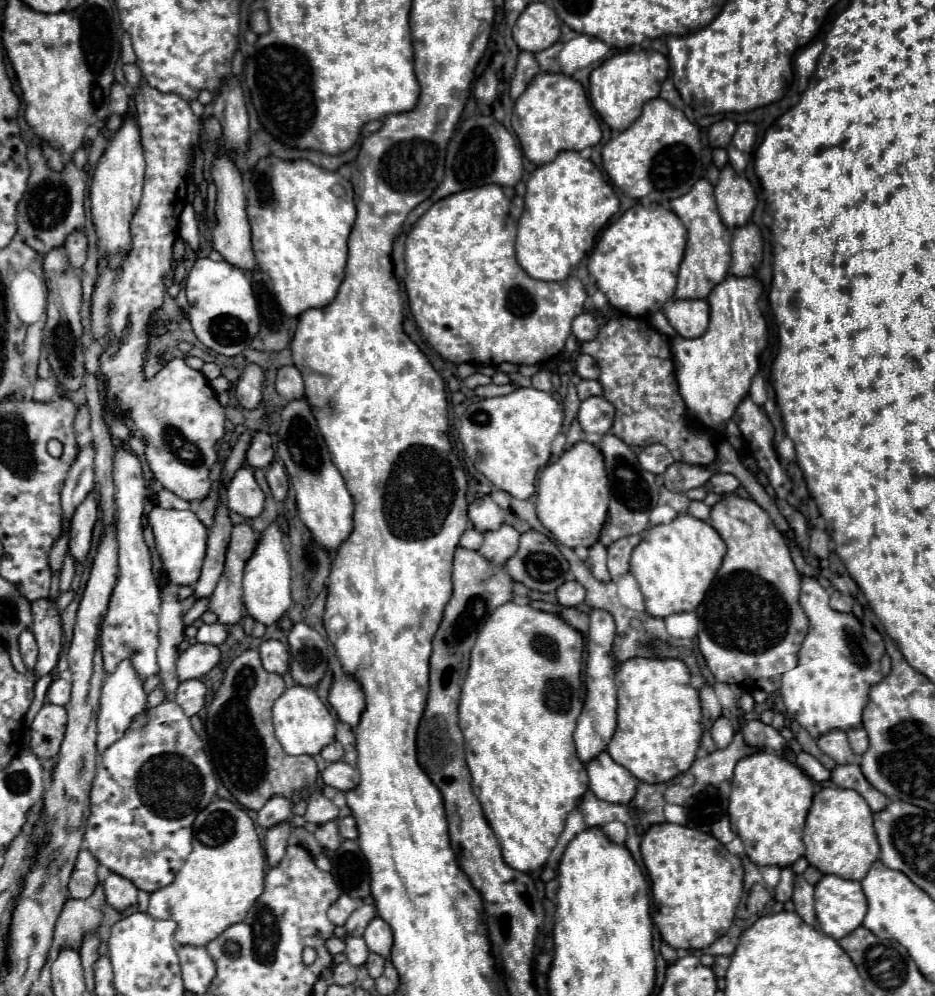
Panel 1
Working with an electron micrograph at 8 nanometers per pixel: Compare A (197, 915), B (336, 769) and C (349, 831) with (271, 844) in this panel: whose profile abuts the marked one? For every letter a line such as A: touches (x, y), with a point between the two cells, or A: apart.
A: touches (263, 851)
B: apart
C: apart

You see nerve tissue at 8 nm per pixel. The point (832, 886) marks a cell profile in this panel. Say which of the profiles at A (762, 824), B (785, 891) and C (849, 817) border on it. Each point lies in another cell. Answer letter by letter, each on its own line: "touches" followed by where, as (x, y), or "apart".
A: apart
B: apart
C: touches (842, 877)

